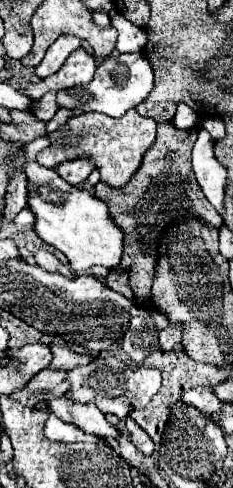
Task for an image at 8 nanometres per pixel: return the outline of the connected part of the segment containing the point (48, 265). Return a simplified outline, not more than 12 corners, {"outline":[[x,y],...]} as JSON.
{"outline":[[45,249],[35,253],[37,265],[73,277],[71,267],[63,265]]}

